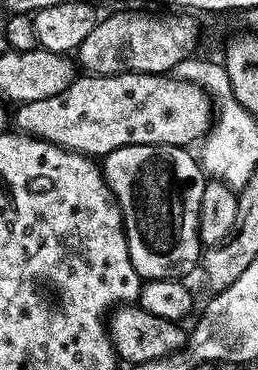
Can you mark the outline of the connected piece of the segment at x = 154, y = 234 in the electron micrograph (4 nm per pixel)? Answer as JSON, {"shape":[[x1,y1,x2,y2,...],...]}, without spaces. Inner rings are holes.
{"shape":[[136,144,116,148,101,159,102,174,122,213,132,264,144,280,181,279,203,257,198,221,200,196,204,196,208,178,190,152,185,146]]}

